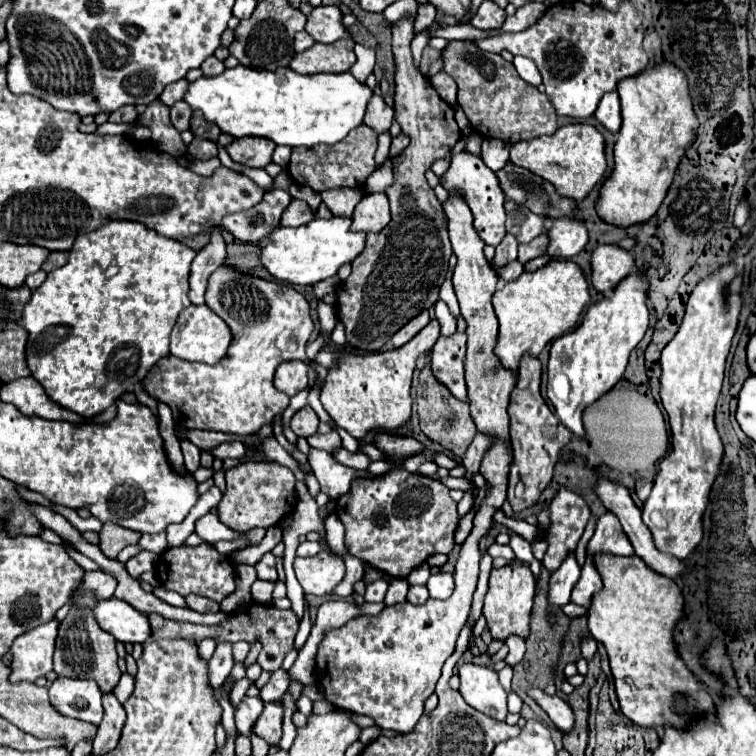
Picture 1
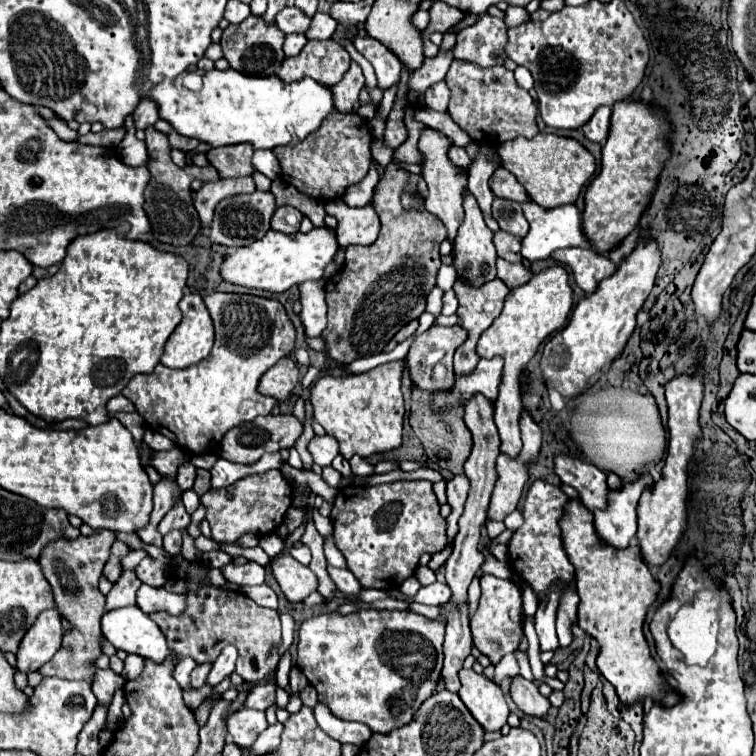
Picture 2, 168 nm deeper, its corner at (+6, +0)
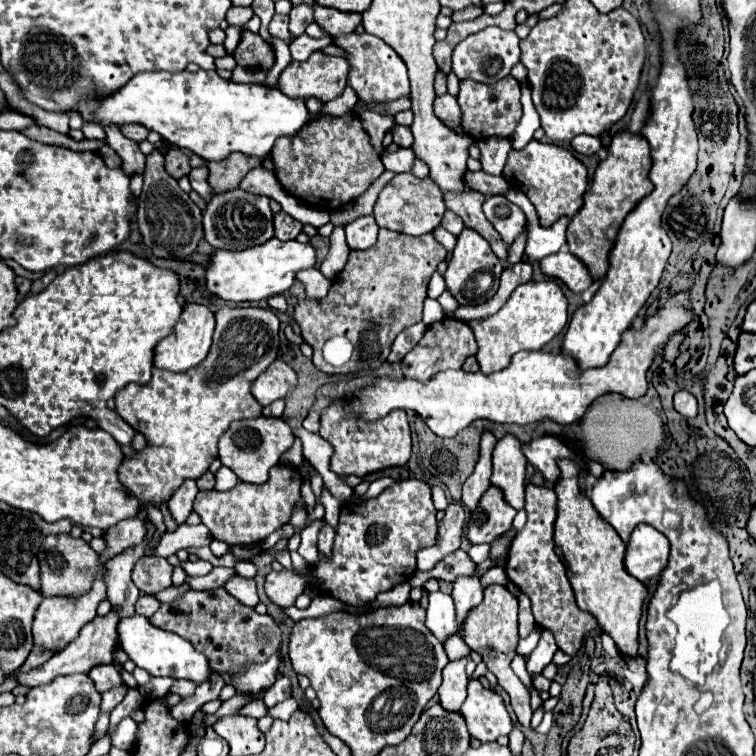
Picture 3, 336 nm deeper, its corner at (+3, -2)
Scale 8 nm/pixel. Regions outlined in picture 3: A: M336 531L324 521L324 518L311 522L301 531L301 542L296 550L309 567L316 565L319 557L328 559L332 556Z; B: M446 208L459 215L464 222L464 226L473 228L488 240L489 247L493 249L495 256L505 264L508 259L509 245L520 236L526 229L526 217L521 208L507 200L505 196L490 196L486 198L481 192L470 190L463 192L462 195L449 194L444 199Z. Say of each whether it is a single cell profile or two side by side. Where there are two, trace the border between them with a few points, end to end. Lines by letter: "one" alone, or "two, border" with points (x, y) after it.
A: two, border (325, 522), (320, 528), (317, 537), (317, 550), (320, 556)
B: two, border (486, 198), (482, 203), (482, 212), (508, 245)

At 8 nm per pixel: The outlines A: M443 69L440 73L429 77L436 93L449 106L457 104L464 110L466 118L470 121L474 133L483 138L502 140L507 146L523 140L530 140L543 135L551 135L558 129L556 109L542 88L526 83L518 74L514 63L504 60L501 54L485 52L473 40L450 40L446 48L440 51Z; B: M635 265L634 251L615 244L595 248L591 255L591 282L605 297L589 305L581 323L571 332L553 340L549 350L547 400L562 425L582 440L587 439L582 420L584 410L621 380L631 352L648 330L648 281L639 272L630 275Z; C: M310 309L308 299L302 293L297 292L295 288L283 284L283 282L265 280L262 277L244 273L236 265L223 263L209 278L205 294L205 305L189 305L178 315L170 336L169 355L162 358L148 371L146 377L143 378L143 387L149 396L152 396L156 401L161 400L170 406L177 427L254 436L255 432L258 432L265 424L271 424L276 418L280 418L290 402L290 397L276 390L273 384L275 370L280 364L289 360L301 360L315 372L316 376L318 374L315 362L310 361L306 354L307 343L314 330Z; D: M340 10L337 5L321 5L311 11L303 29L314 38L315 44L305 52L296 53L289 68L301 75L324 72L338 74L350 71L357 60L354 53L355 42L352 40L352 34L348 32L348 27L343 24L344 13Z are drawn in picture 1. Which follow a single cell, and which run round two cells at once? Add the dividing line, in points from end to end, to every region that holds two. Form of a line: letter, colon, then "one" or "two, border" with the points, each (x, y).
A: two, border (443, 68), (455, 82), (457, 103)
B: two, border (629, 275), (626, 275), (609, 294), (605, 295)
C: two, border (205, 305), (231, 331), (232, 341), (225, 357), (208, 364), (169, 355)
D: two, border (351, 39), (341, 38), (330, 43), (315, 42)

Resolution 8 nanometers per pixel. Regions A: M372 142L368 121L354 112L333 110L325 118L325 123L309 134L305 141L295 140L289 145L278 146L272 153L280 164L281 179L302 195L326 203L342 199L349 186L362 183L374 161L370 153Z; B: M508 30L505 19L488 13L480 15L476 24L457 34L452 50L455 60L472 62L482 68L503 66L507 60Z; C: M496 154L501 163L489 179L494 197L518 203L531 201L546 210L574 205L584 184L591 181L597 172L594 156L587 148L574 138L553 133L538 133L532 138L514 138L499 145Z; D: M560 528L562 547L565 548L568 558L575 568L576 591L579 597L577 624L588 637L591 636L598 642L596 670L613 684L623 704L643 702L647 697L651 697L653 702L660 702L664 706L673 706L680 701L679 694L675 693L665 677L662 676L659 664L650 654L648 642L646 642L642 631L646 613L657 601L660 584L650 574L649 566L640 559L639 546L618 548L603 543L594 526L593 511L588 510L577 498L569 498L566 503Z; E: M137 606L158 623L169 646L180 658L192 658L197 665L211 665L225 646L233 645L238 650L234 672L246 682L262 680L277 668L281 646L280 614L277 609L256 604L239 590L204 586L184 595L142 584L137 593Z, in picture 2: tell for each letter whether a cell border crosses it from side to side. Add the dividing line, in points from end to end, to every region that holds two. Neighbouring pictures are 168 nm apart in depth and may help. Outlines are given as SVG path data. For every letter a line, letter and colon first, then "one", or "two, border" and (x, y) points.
A: one
B: one
C: two, border (500, 165), (505, 167), (514, 176), (525, 190), (529, 200)
D: one
E: two, border (185, 594), (184, 609), (180, 614), (173, 615), (162, 610), (153, 611), (149, 614)

